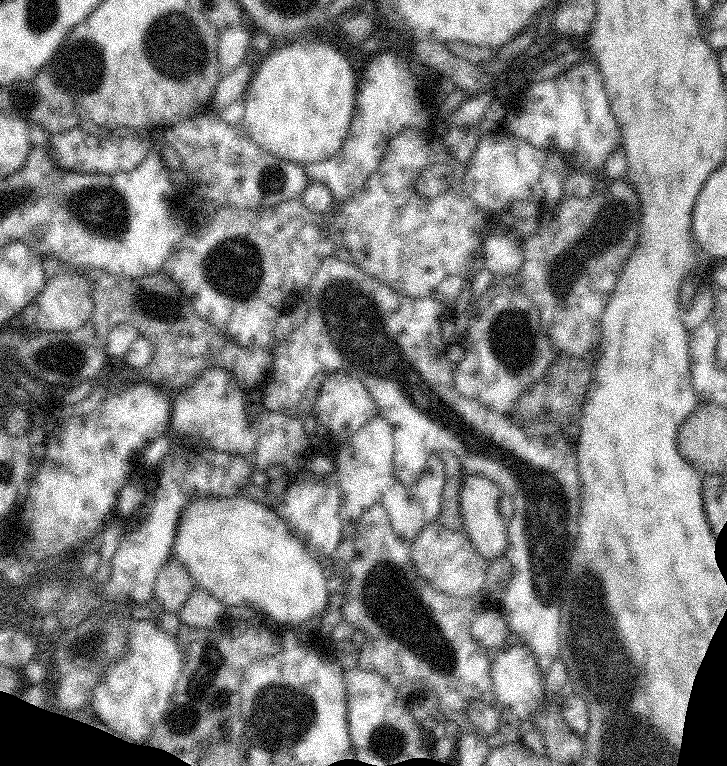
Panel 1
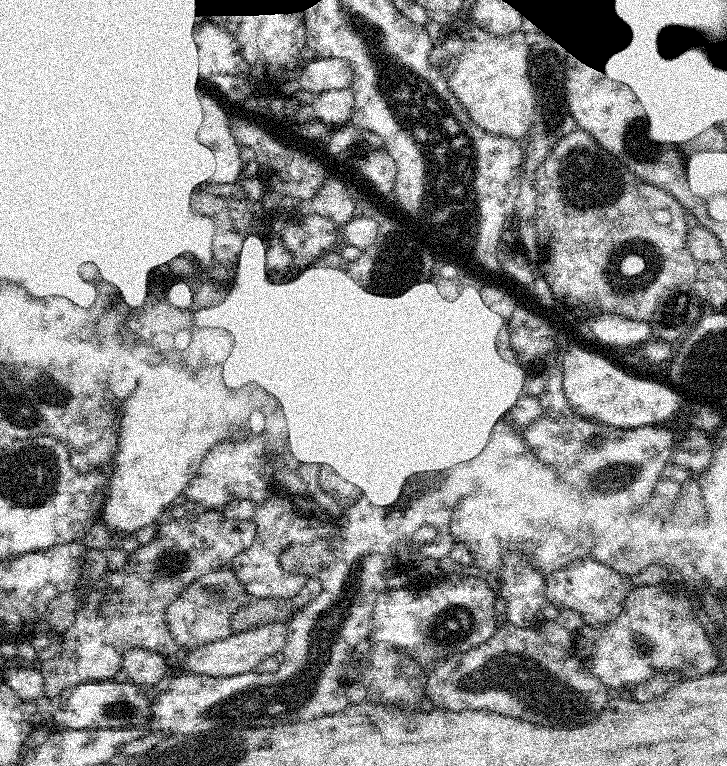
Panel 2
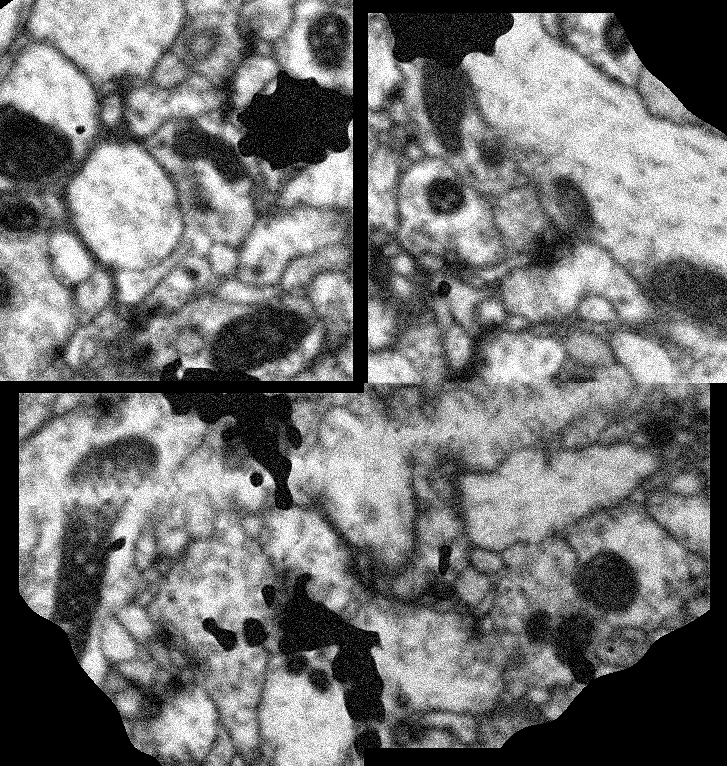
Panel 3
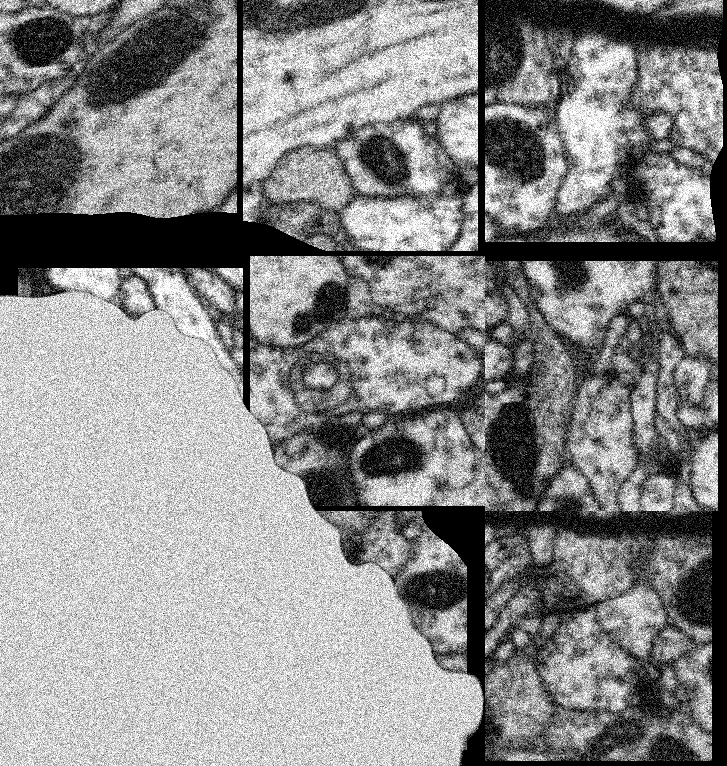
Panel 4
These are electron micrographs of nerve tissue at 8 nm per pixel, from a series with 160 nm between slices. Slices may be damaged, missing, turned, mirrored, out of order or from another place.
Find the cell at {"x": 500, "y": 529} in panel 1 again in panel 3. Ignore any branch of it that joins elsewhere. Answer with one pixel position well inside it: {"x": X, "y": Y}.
{"x": 651, "y": 365}

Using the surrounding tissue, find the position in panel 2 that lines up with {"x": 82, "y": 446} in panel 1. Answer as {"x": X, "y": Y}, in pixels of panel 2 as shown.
{"x": 238, "y": 225}

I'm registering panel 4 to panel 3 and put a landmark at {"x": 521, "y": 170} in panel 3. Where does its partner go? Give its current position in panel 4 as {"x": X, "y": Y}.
{"x": 327, "y": 4}

